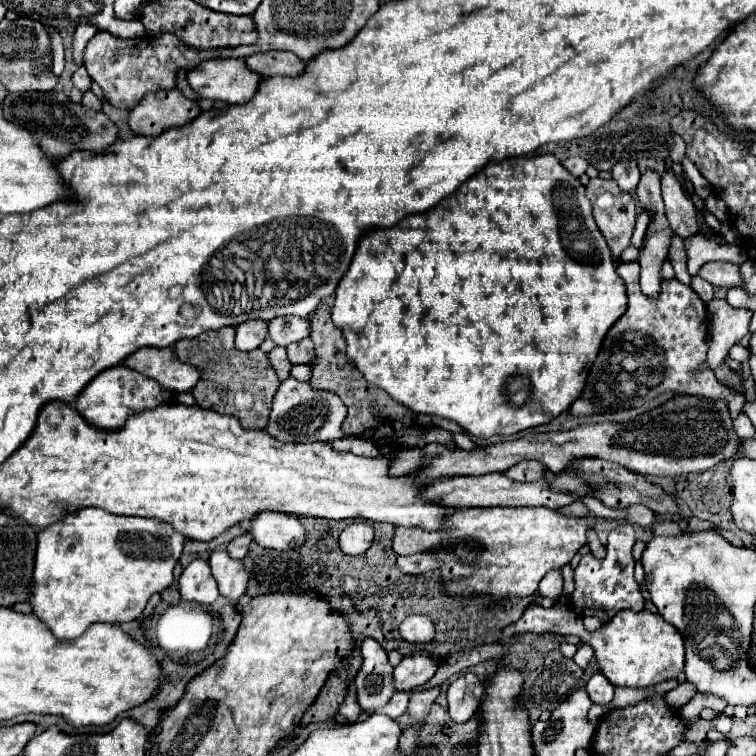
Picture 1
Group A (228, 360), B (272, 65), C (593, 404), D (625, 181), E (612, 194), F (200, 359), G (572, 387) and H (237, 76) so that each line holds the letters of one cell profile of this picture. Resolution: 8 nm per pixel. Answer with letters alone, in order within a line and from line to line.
A F
B
C
D
E
G
H

